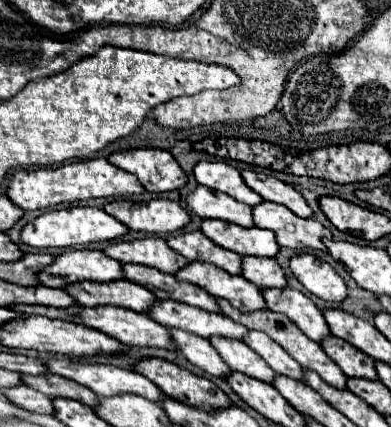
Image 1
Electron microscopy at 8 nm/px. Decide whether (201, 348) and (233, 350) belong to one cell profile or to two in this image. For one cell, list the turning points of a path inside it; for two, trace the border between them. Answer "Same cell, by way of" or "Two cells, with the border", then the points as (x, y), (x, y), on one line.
Two cells, with the border (209, 340), (209, 343), (211, 343), (217, 350), (217, 353), (221, 355), (223, 361), (230, 367), (230, 370)

